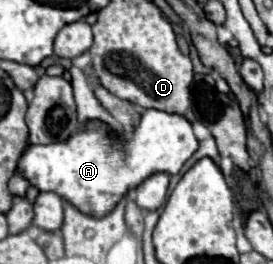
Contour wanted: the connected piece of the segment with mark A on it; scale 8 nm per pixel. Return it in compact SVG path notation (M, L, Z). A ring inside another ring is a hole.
M142 110L138 126L130 130L130 134L116 136L104 122L88 120L62 142L28 144L16 162L16 170L28 180L30 186L36 186L38 192L56 192L62 200L70 202L80 212L94 218L102 218L110 214L116 208L116 204L130 190L142 184L148 176L156 172L178 174L184 162L196 152L196 148L198 148L198 140L194 138L192 124L186 118L180 118L178 114L164 114L160 110Z

